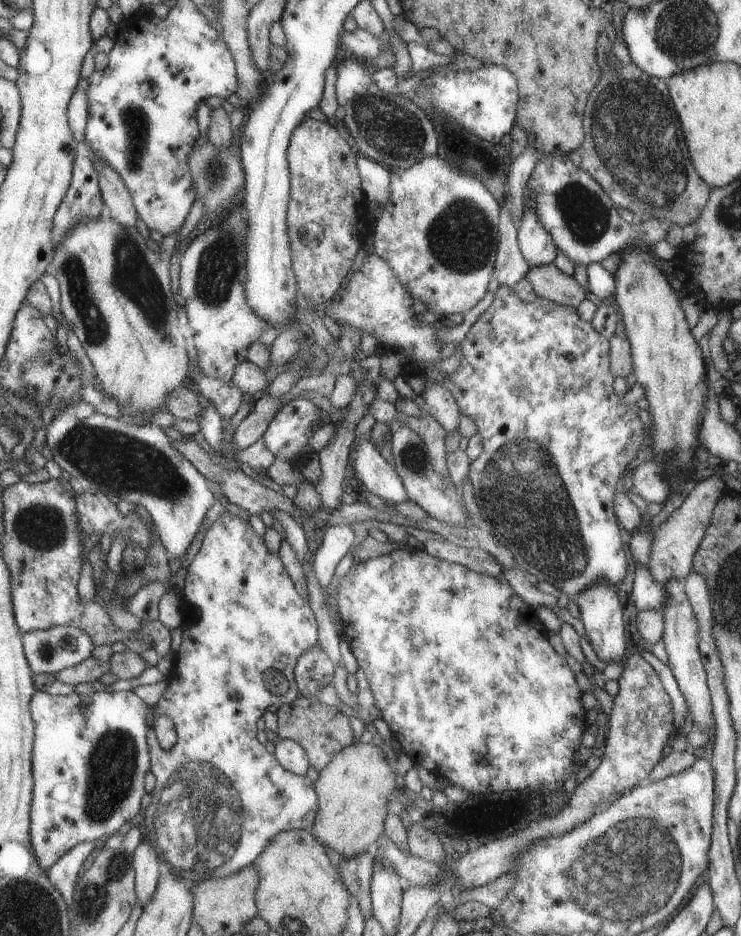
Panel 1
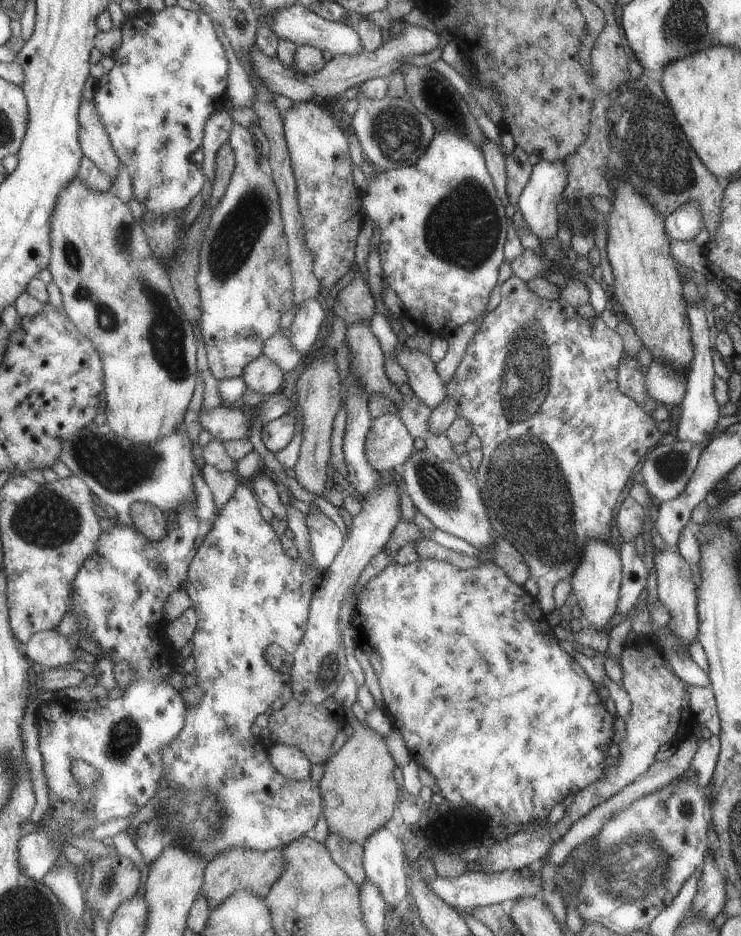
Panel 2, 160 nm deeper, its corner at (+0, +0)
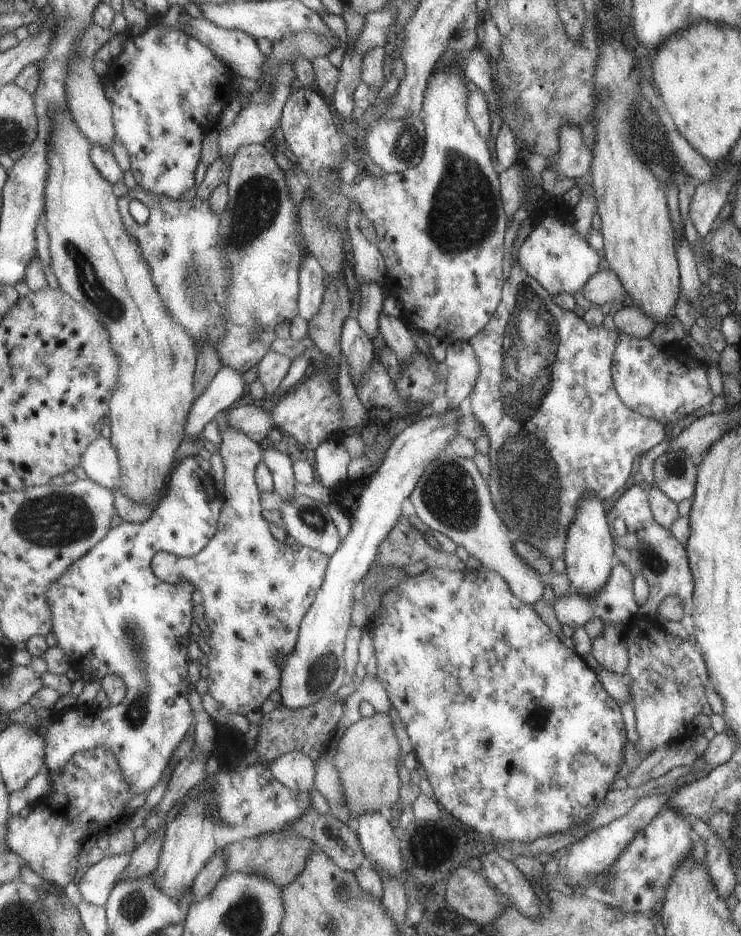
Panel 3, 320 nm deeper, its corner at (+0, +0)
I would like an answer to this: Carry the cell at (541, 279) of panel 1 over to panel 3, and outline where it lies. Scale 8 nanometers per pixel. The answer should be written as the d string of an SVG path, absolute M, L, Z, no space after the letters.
M610 269L593 274L579 292L585 300L598 307L606 302L607 304L615 303L616 307L626 302L626 294L617 276Z

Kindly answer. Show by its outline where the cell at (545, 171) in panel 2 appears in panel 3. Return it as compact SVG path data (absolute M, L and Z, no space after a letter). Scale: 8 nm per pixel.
M567 124L559 131L557 160L549 167L557 176L573 178L588 177L592 155L590 148L583 144L580 126Z

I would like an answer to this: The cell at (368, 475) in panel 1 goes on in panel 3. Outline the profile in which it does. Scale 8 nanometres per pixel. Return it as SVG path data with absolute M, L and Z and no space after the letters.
M353 315L343 322L340 332L340 352L347 362L352 382L355 379L362 379L362 376L370 370L373 357L372 340L362 332Z

